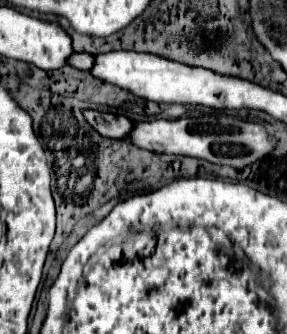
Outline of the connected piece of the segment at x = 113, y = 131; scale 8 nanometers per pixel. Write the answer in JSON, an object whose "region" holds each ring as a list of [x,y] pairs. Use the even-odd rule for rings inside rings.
{"region":[[[86,110],[84,118],[86,118],[88,124],[92,124],[92,128],[96,128],[96,132],[100,132],[106,138],[126,140],[130,136],[130,132],[134,130],[134,122],[126,116],[120,116],[120,114],[106,114],[106,112],[96,112],[96,110]]]}

